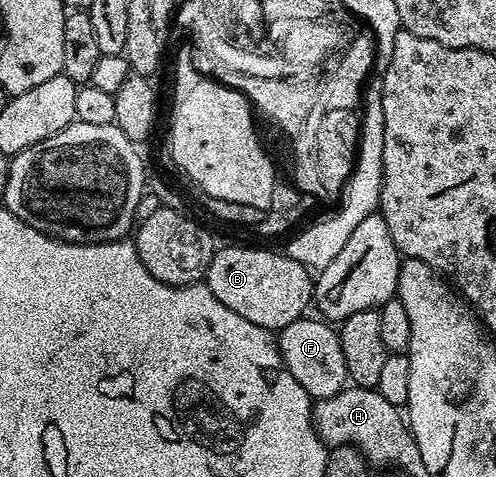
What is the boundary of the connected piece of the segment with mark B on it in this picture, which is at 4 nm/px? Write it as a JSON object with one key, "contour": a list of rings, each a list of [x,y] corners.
{"contour":[[[225,246],[214,249],[213,259],[203,279],[204,285],[231,312],[239,312],[243,320],[259,324],[259,328],[280,332],[296,318],[302,317],[313,302],[314,275],[309,267],[299,264],[284,252],[260,250],[257,246]]]}

